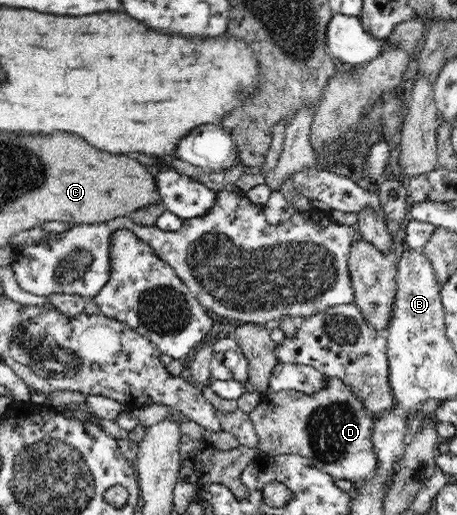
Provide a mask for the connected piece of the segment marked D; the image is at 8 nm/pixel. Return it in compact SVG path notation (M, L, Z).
M334 378L314 394L303 394L299 391L284 390L261 396L261 402L249 413L256 435L258 436L258 454L277 456L298 454L308 458L314 467L331 475L335 480L346 479L353 484L372 479L377 474L378 460L371 440L372 416L354 396L350 386Z

